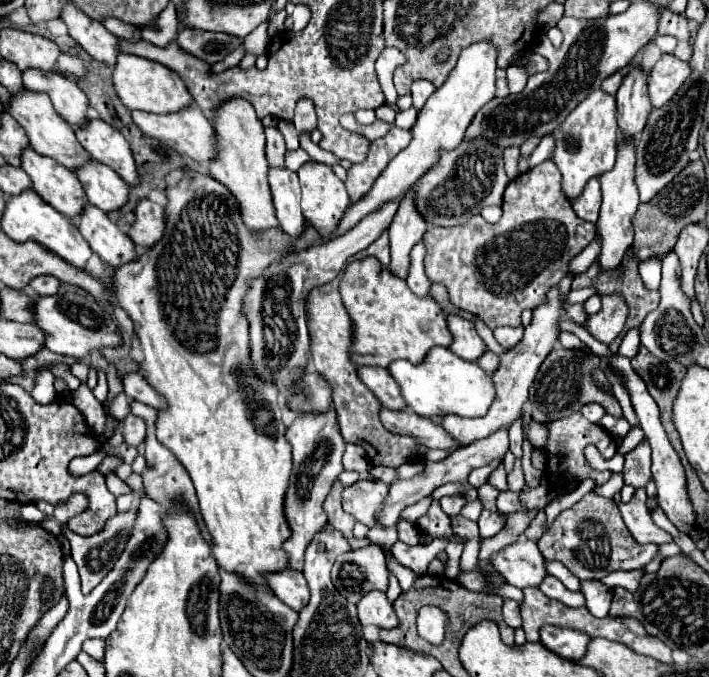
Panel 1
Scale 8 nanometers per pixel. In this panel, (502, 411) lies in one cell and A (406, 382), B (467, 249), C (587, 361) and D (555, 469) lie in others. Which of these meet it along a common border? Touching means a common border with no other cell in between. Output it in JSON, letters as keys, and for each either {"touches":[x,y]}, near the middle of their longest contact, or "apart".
{"A":{"touches":[469,417]},"B":{"touches":[544,297]},"C":{"touches":[537,373]},"D":"apart"}

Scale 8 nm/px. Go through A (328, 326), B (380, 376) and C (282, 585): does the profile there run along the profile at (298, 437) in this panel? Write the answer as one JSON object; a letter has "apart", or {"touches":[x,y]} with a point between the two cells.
{"A":{"touches":[338,426]},"B":"apart","C":{"touches":[294,568]}}

